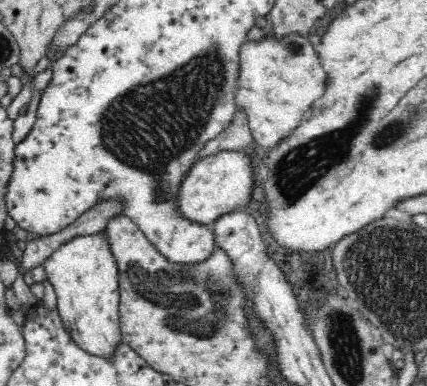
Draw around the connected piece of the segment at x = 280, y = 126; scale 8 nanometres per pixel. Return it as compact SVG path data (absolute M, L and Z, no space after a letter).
M270 32L260 39L247 38L238 49L238 87L234 93L237 109L242 109L252 137L258 145L270 149L280 139L288 137L312 107L310 101L322 97L326 87L326 73L316 57L308 35Z

